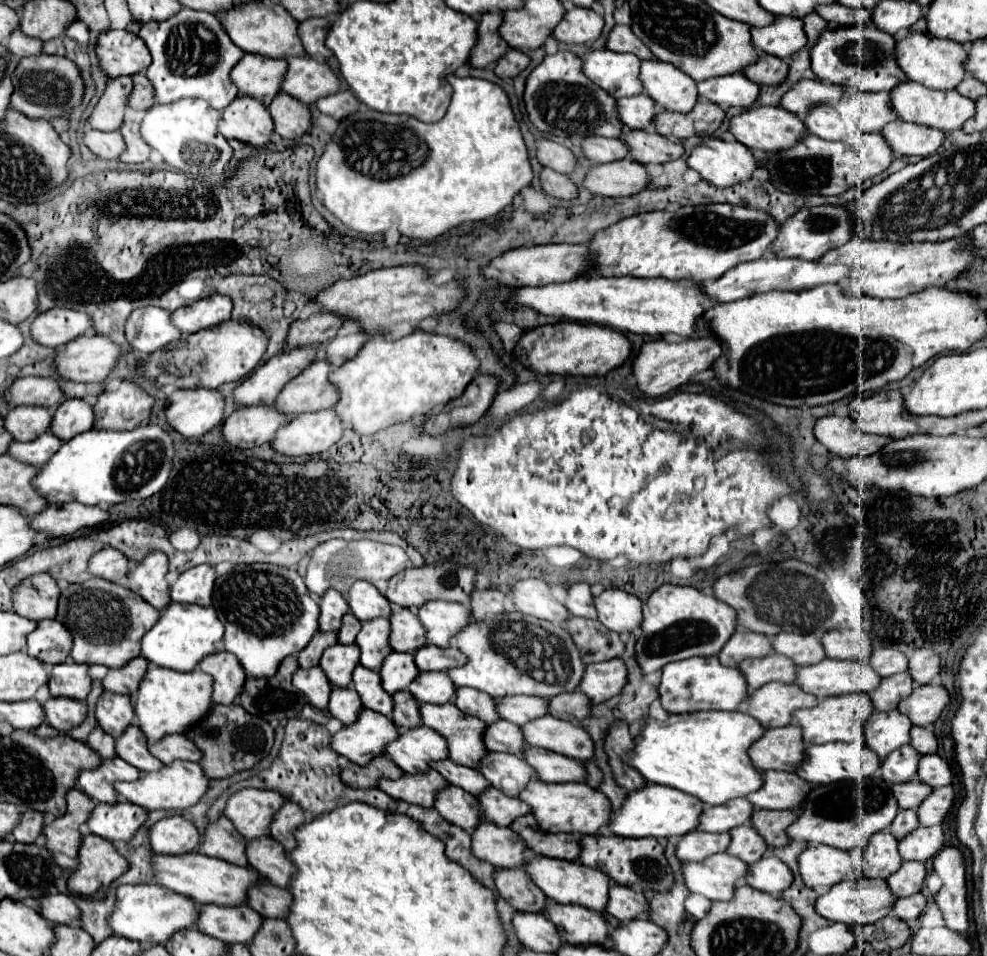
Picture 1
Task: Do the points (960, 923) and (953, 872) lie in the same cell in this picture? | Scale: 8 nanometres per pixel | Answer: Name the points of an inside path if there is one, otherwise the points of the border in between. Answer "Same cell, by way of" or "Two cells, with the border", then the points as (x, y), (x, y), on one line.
Same cell, by way of (960, 898)

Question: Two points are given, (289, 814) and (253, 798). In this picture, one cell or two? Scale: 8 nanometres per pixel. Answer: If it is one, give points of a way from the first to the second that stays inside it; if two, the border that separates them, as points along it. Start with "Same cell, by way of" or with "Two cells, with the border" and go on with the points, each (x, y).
Two cells, with the border (270, 836), (268, 828), (271, 826), (272, 817), (275, 816), (275, 812), (279, 811), (279, 808), (283, 807), (284, 803), (287, 803), (287, 800)

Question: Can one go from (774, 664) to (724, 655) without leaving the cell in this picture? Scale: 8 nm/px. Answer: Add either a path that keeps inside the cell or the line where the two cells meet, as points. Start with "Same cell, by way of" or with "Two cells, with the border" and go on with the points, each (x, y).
Two cells, with the border (737, 666), (744, 659), (759, 659), (762, 657), (767, 657), (768, 655), (771, 655), (773, 652)

